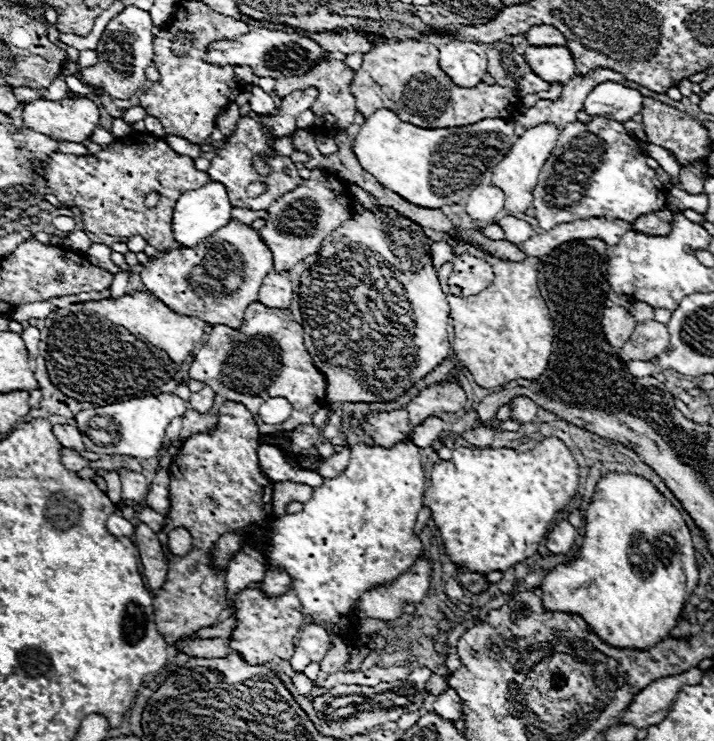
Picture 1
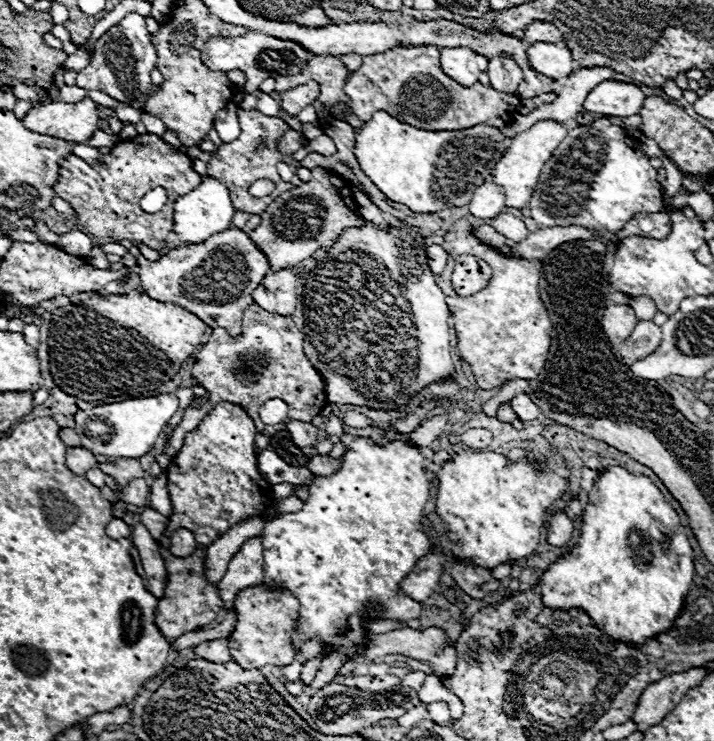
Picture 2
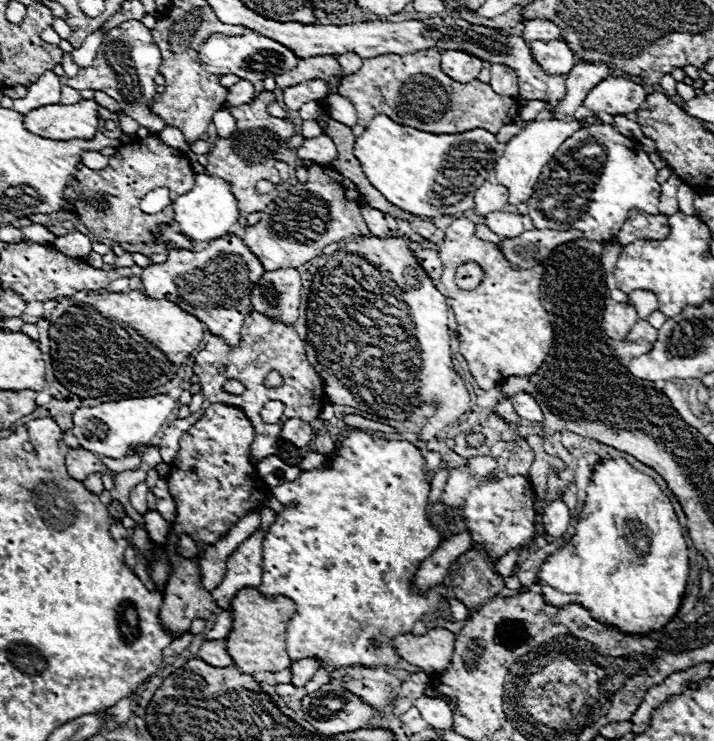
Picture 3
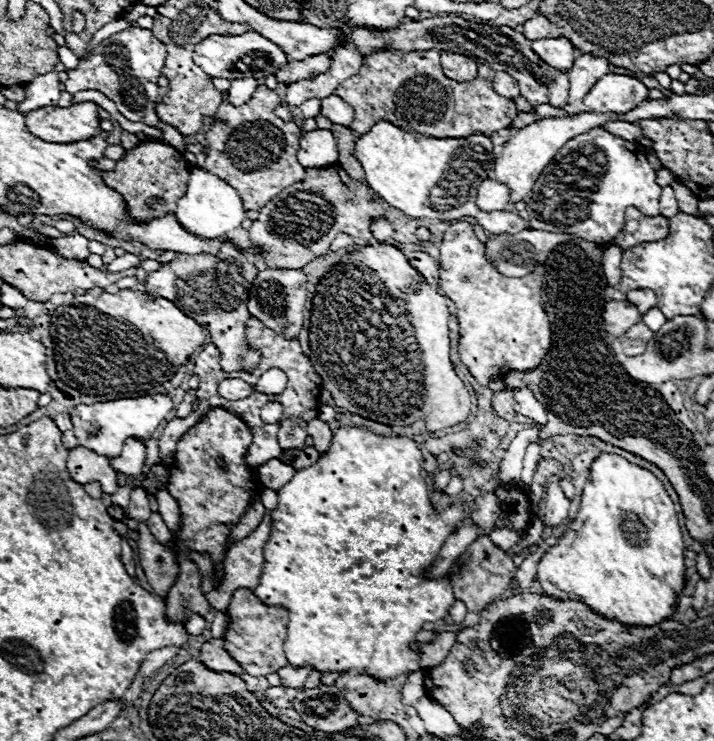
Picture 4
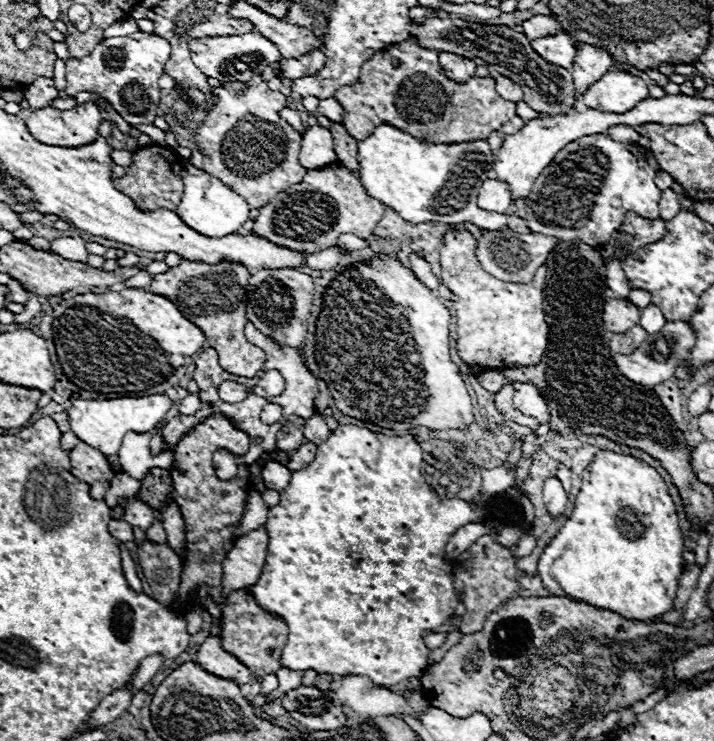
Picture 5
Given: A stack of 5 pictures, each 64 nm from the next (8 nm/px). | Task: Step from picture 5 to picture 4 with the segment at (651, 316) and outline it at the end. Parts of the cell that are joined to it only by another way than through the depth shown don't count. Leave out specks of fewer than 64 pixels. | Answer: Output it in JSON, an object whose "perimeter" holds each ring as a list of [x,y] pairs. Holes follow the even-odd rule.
{"perimeter":[[[652,308],[650,312],[646,312],[644,316],[642,316],[642,322],[650,328],[650,330],[658,330],[658,328],[662,328],[662,324],[666,322],[666,316],[658,310],[658,308]]]}

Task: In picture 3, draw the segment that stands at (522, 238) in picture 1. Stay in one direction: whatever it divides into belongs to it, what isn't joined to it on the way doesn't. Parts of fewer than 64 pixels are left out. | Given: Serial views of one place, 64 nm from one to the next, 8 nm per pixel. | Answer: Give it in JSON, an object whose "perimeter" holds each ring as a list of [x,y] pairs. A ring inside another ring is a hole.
{"perimeter":[[[493,212],[484,217],[485,225],[492,232],[504,236],[504,238],[516,238],[518,234],[524,232],[522,226],[522,216],[520,214],[512,214],[512,212]]]}

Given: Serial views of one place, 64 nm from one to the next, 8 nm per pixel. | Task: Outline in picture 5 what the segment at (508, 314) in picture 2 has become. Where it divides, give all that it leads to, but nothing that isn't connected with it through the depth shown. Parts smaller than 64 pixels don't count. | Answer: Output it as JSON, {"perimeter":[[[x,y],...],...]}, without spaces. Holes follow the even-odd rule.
{"perimeter":[[[448,230],[444,240],[442,240],[442,250],[440,250],[440,264],[442,264],[442,284],[452,292],[452,300],[454,300],[454,310],[456,310],[457,326],[458,326],[458,340],[456,340],[456,348],[458,348],[458,356],[462,362],[466,362],[468,366],[476,368],[478,372],[486,372],[486,370],[504,370],[504,368],[510,368],[510,366],[536,366],[540,364],[544,352],[546,352],[546,346],[548,346],[548,324],[544,320],[544,310],[542,310],[542,288],[545,288],[546,283],[546,265],[540,266],[538,272],[535,272],[532,282],[528,284],[518,284],[514,286],[514,282],[502,282],[494,276],[490,276],[486,270],[482,270],[478,258],[476,258],[476,238],[468,232],[468,230]]]}

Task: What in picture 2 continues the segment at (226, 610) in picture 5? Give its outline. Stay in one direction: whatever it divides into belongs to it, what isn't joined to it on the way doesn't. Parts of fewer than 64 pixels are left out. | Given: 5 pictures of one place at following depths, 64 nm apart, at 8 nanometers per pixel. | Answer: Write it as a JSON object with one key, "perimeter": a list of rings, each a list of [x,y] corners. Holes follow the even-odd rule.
{"perimeter":[[[252,586],[236,596],[236,628],[228,638],[232,658],[242,668],[262,668],[266,664],[288,666],[294,658],[292,634],[298,622],[298,600],[292,592],[270,592],[266,586]]]}

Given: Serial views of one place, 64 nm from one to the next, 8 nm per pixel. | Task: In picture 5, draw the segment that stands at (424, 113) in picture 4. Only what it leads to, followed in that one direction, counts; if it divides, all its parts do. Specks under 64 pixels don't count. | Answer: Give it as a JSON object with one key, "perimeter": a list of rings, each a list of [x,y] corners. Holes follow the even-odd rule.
{"perimeter":[[[412,40],[376,52],[362,64],[360,78],[354,84],[338,88],[334,98],[344,106],[348,116],[342,124],[346,124],[346,130],[356,140],[364,140],[378,124],[396,126],[436,144],[482,140],[516,116],[516,104],[498,96],[492,78],[474,76],[458,84],[444,76],[438,64],[438,50],[418,48]]]}

